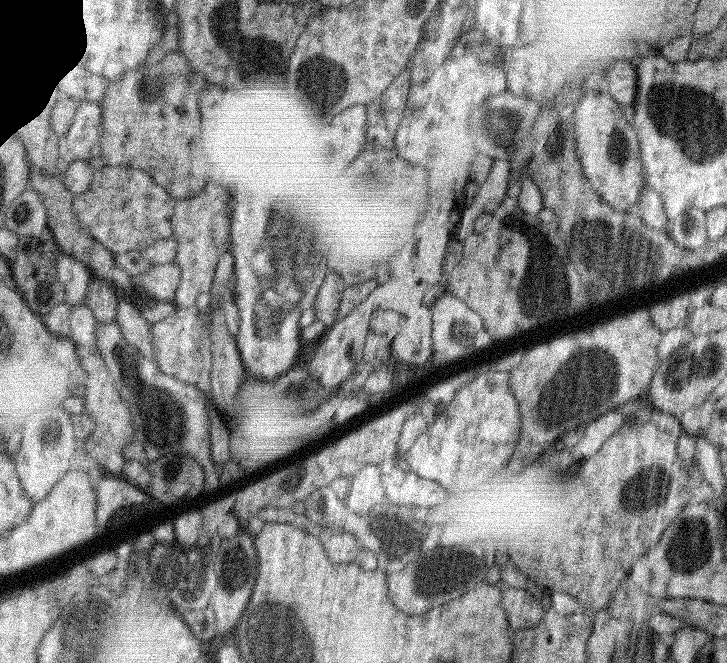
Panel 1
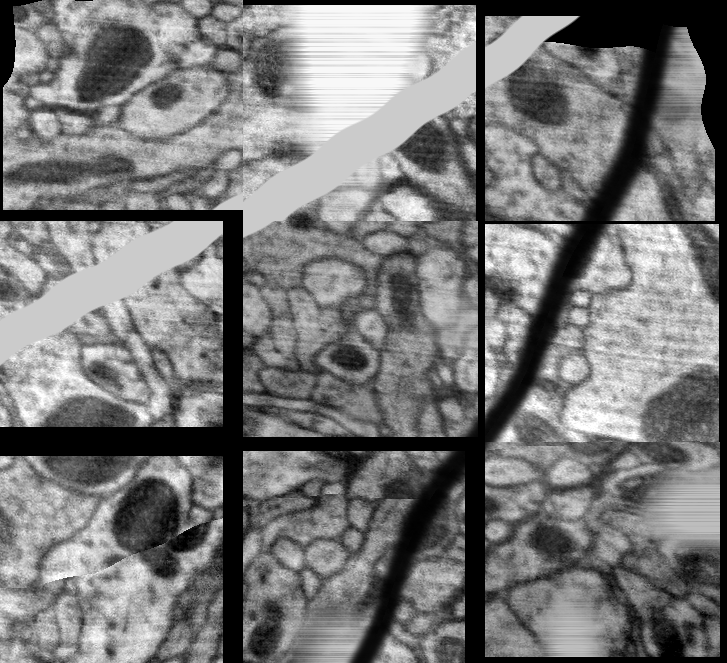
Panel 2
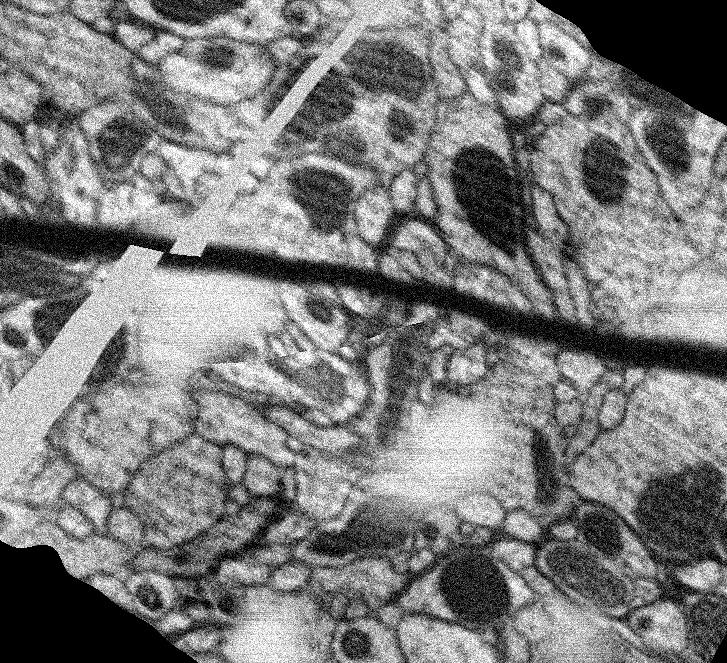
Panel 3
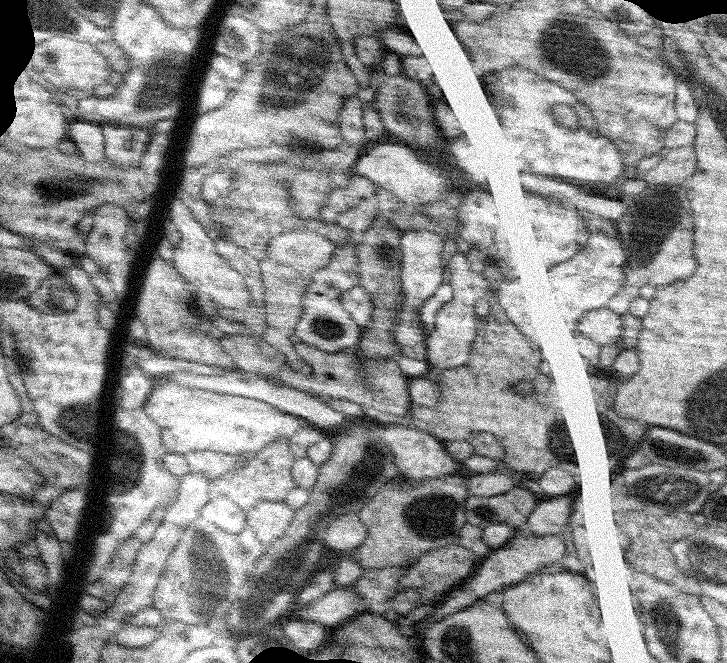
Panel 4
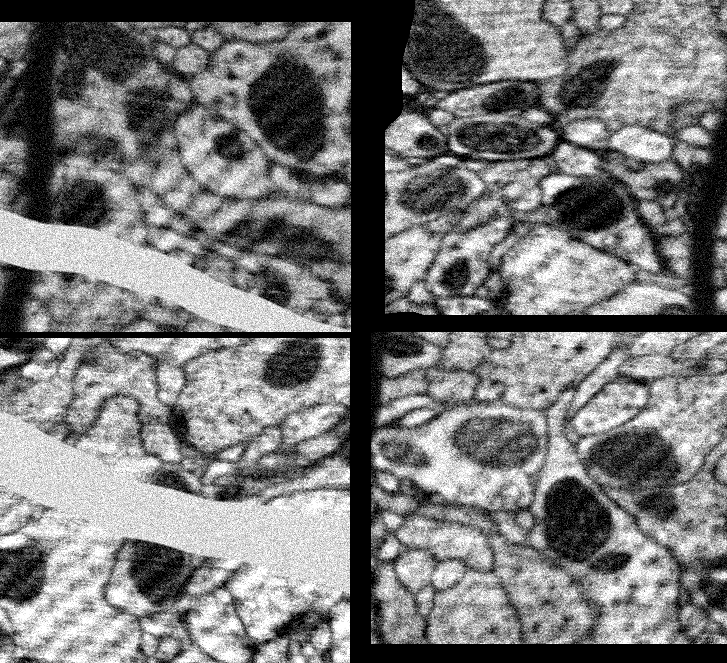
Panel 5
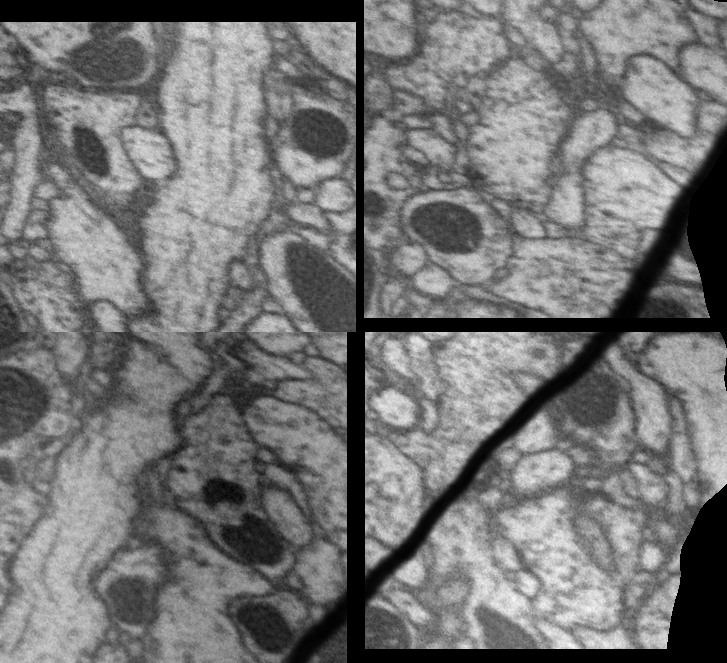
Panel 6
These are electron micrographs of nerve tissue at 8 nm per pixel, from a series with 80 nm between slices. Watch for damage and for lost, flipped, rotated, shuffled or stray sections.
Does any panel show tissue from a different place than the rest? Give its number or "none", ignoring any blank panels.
6

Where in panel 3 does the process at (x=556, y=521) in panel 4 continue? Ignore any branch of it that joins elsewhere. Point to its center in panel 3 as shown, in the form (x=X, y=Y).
(x=517, y=555)

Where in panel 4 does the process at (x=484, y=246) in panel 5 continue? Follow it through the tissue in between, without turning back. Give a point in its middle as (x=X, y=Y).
(x=681, y=635)

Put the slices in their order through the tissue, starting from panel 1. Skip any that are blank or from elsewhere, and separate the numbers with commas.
1, 3, 5, 2, 4

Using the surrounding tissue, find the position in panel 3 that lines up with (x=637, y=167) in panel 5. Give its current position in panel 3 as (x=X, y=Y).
(x=464, y=530)

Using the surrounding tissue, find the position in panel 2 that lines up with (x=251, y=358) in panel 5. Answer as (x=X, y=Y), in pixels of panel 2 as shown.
(x=575, y=95)

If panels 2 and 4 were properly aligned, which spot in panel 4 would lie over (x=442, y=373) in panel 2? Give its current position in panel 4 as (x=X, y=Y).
(x=415, y=350)

